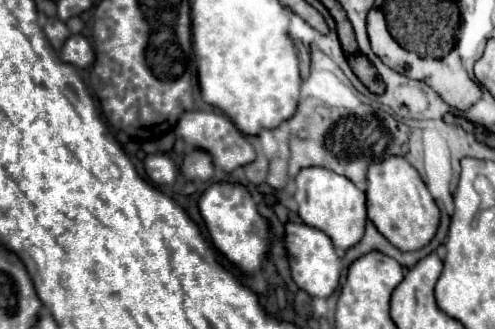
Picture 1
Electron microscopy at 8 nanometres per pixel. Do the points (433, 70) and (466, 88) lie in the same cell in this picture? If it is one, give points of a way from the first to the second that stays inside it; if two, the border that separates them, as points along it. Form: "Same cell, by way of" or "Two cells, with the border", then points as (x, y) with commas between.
Same cell, by way of (449, 80)

